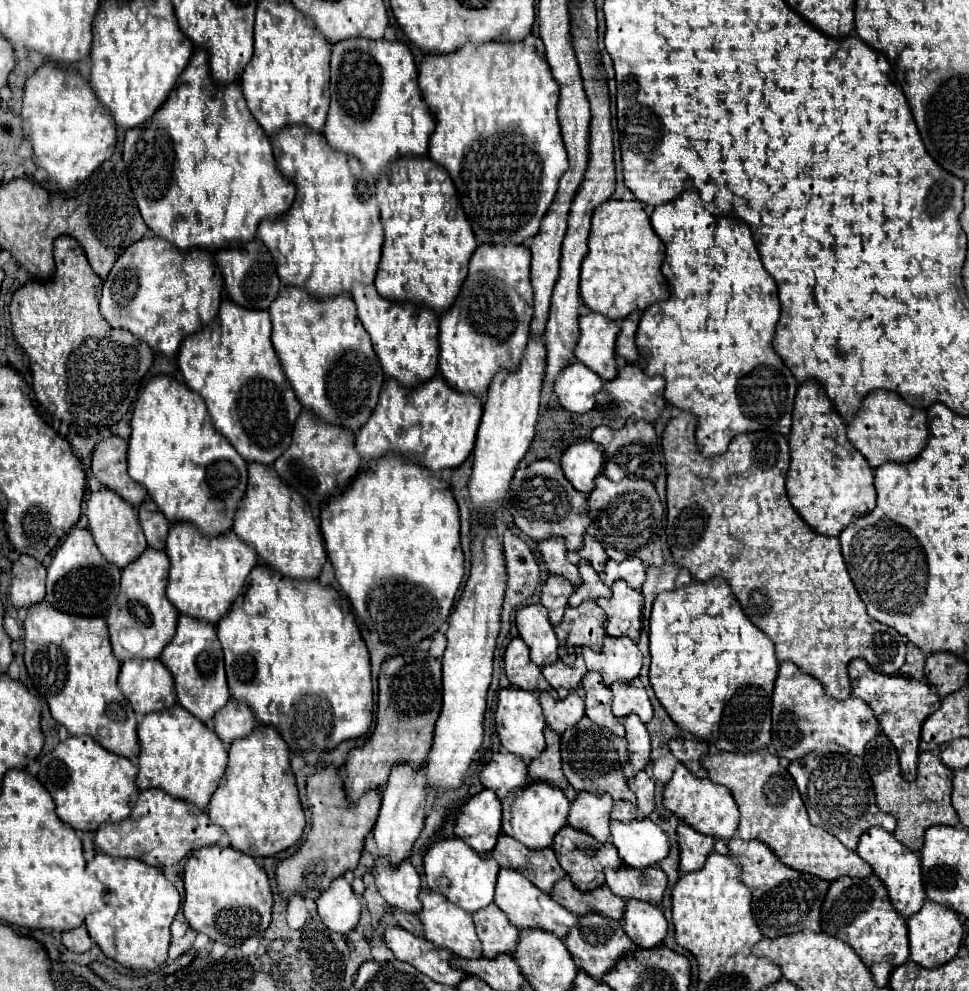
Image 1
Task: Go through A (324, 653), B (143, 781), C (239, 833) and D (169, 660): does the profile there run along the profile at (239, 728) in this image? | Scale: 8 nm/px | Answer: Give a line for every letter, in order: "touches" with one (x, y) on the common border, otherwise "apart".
A: touches (248, 707)
B: touches (219, 737)
C: touches (244, 736)
D: touches (219, 710)

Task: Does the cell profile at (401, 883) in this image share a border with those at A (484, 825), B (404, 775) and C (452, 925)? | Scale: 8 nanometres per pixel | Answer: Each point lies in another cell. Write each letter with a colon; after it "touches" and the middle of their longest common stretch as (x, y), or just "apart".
A: apart
B: touches (391, 864)
C: touches (421, 903)

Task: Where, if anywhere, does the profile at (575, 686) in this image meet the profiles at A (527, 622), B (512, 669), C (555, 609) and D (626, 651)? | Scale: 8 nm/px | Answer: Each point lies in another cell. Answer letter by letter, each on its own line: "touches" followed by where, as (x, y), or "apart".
A: touches (550, 664)
B: touches (544, 677)
C: apart
D: touches (583, 659)

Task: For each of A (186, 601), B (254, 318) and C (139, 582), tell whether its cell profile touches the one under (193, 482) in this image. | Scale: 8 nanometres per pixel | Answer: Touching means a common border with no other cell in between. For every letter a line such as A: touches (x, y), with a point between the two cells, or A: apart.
A: touches (199, 529)
B: touches (211, 421)
C: apart

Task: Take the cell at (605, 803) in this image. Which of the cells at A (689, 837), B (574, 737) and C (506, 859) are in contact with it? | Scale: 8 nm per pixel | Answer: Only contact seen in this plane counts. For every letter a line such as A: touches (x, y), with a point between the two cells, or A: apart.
A: apart
B: touches (598, 795)
C: apart

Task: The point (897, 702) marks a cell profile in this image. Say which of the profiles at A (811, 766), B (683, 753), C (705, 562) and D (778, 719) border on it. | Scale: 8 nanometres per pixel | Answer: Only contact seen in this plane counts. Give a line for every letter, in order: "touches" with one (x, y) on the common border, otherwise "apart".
A: apart
B: apart
C: touches (869, 666)
D: touches (870, 709)

